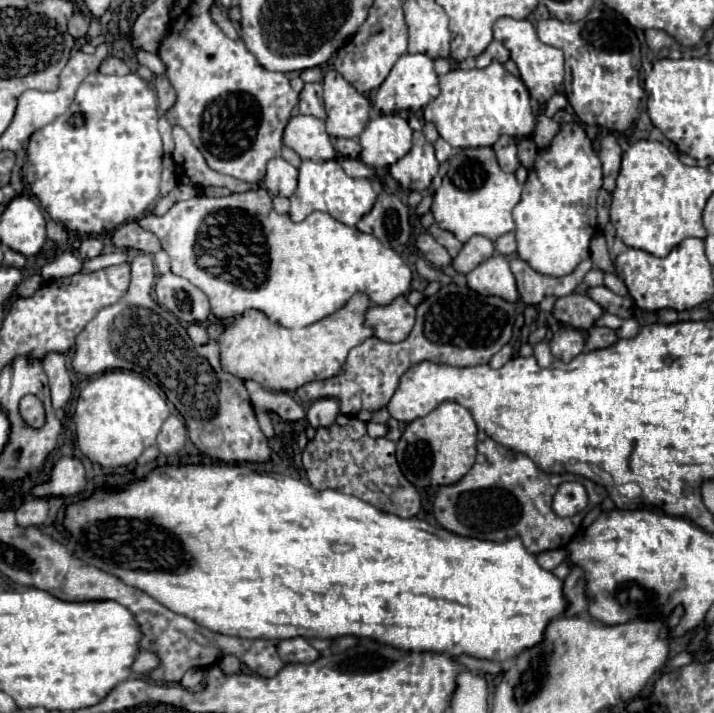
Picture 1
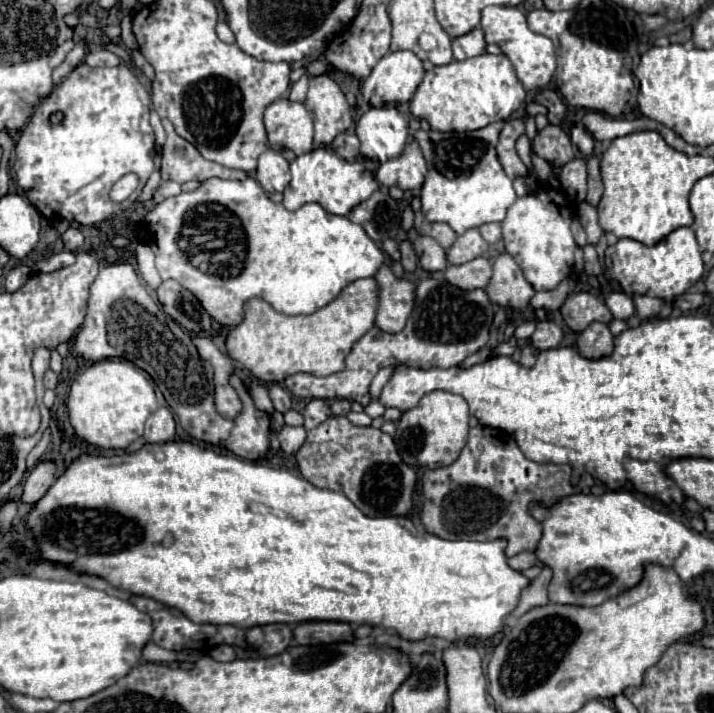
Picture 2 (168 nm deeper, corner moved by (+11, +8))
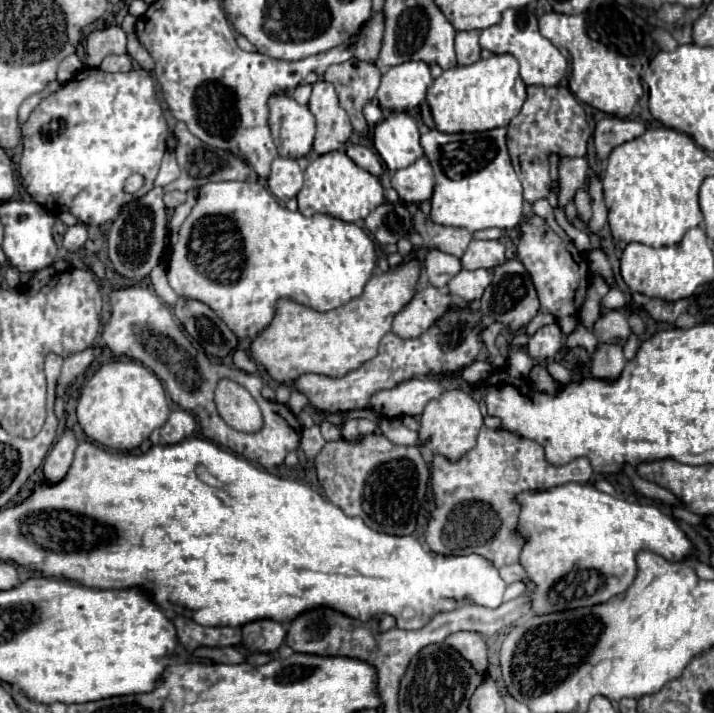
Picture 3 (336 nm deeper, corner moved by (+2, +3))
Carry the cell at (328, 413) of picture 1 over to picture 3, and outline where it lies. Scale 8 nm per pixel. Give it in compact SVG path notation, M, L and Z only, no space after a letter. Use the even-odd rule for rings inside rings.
M322 421L322 423L320 423L320 429L322 429L322 437L324 437L326 441L334 441L334 439L340 439L340 437L342 437L340 429L338 429L336 425L328 423L328 421Z

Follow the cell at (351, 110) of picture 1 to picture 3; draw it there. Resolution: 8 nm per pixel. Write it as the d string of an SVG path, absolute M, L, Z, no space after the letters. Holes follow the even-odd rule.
M316 81L312 85L308 109L316 119L316 137L312 147L314 153L324 155L328 151L342 149L352 135L352 125L346 111L338 105L338 95L332 83Z

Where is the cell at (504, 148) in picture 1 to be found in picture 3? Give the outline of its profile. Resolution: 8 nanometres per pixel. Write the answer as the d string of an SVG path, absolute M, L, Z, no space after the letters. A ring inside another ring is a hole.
M528 87L528 99L522 111L508 123L506 141L512 165L524 187L524 201L534 203L550 195L550 173L548 173L548 155L556 153L558 157L586 157L588 139L592 135L586 121L582 105L576 101L574 93L564 87Z

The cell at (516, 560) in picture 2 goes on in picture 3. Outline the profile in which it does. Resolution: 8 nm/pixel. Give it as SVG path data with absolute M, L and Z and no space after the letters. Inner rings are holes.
M514 563L514 565L504 567L500 573L502 573L502 579L504 579L508 585L514 583L514 581L526 581L526 573L524 573L524 569L522 569L520 563Z

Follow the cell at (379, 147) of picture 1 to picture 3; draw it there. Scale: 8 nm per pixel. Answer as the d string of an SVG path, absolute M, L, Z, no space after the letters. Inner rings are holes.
M406 113L392 115L376 125L374 147L382 157L382 161L386 163L388 171L408 167L410 163L414 163L424 155L418 125Z

